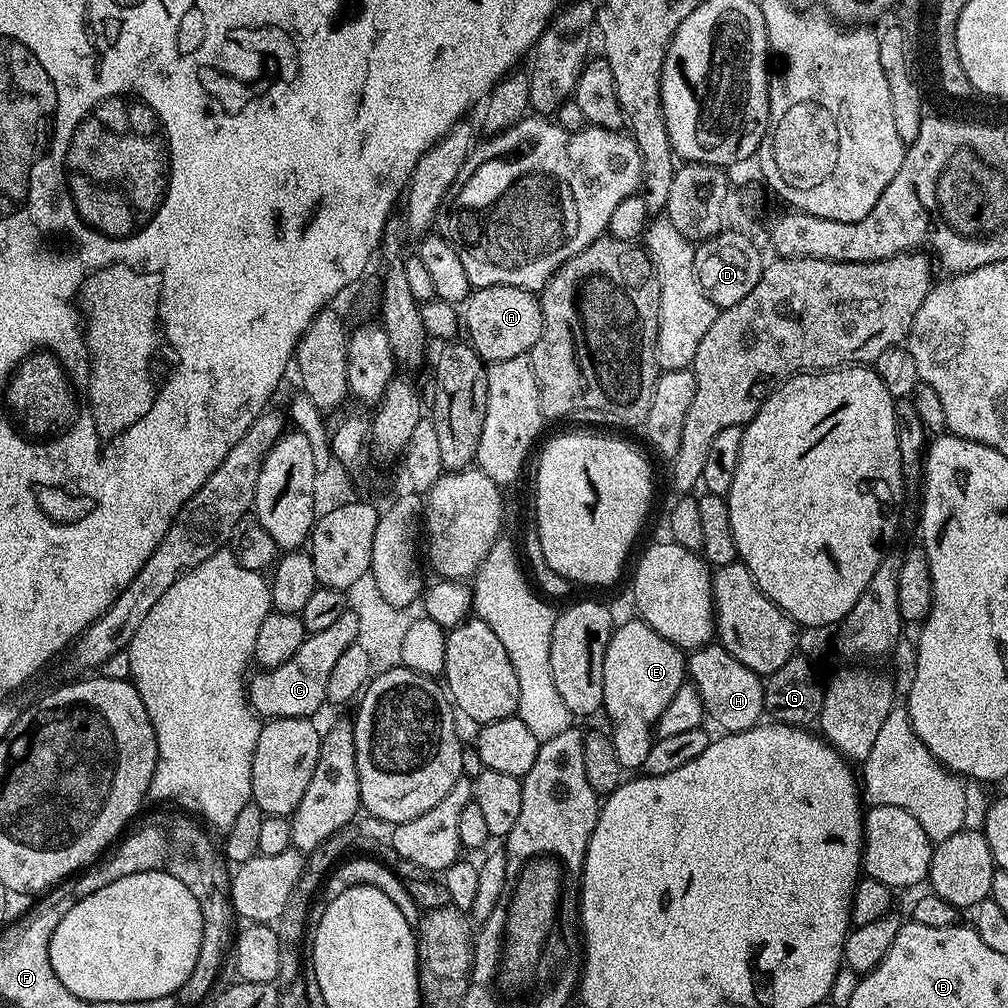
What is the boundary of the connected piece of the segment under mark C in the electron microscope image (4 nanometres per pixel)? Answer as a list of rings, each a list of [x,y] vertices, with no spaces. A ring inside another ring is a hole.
[[[349,610],[330,626],[330,630],[311,633],[305,639],[304,645],[282,666],[269,668],[267,671],[257,671],[257,676],[247,681],[246,691],[248,702],[253,712],[261,718],[305,718],[315,717],[320,707],[325,707],[328,698],[328,683],[330,670],[338,663],[338,658],[346,654],[346,650],[357,643],[359,622],[355,614]]]

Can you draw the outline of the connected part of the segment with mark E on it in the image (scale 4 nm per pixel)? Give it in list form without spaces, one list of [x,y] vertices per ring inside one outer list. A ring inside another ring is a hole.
[[[633,618],[613,631],[604,659],[603,711],[616,723],[616,732],[611,733],[612,745],[627,769],[643,769],[646,754],[654,743],[656,720],[685,682],[685,653],[643,620]]]

